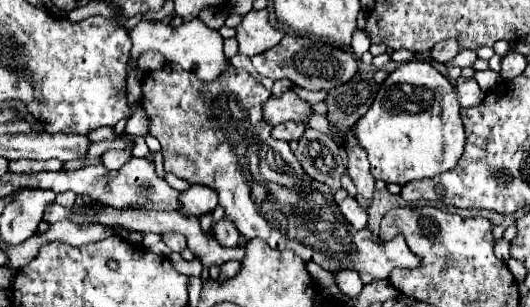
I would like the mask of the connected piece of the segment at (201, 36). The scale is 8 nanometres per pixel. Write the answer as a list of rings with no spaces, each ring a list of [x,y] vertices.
[[[162,19],[162,21],[140,21],[130,31],[130,39],[132,39],[132,59],[138,59],[138,55],[148,51],[148,49],[156,49],[168,61],[182,63],[182,69],[186,69],[190,73],[196,73],[196,77],[200,77],[202,81],[212,81],[216,77],[220,77],[220,73],[228,65],[220,33],[210,29],[210,27],[206,27],[200,19],[192,19],[188,23],[182,23],[180,27],[172,27],[168,23],[168,19]]]

